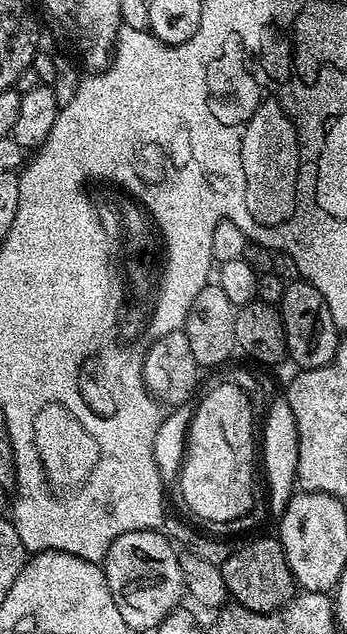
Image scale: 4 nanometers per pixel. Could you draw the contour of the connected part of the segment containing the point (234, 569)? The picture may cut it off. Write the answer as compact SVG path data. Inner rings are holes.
M276 537L257 538L246 546L238 545L220 568L223 580L229 589L230 599L236 605L256 614L270 614L273 610L280 610L295 597L293 573L287 564L281 543Z

